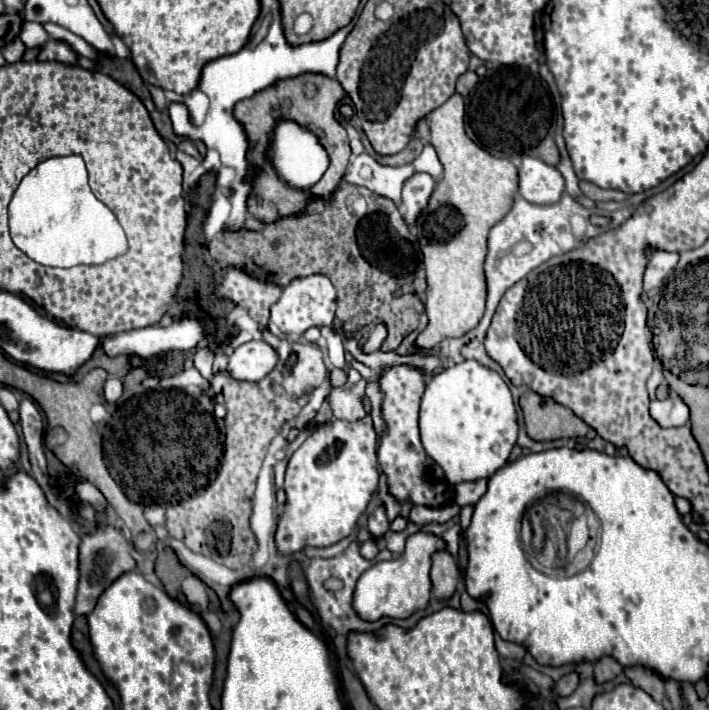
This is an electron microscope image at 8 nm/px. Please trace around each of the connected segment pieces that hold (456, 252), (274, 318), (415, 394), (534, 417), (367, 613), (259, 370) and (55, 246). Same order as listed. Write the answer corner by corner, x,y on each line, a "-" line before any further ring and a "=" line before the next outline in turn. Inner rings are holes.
454,93
444,105
424,117
430,129
426,141
434,145
444,165
444,179
436,185
426,209
436,209
436,205
456,205
460,217
464,217
464,229
460,229
448,245
424,245
424,235
420,237
421,261
428,281
425,313
430,319
428,327
416,339
422,349
432,349
442,339
462,337
480,323
486,307
484,259
488,233
512,209
518,191
516,167
508,159
492,157
468,139
464,131
464,113
464,101
=
310,275
310,277
298,277
288,287
284,287
284,293
280,301
272,307
270,321
280,327
286,335
302,335
308,327
328,327
334,323
336,313
336,289
332,281
326,275
=
392,365
386,367
380,375
380,391
384,393
382,399
382,419
386,429
378,439
378,471
386,475
388,491
396,497
398,503
414,503
414,505
428,505
428,507
444,507
454,501
454,487
446,481
436,483
428,469
428,455
420,443
418,433
418,407
420,397
426,387
426,373
420,367
412,365
=
526,391
520,397
526,431
536,441
566,439
566,437
594,437
594,429
586,425
574,411
556,403
550,397
542,397
534,391
=
416,533
408,537
406,551
400,559
380,561
372,569
364,571
354,593
354,609
362,619
376,621
378,617
408,617
416,609
424,609
430,601
430,557
436,549
442,549
440,537
430,533
=
264,339
240,345
228,361
228,373
238,381
260,381
278,365
278,353
=
80,155
50,157
38,163
14,191
8,215
14,245
40,265
60,269
104,265
128,251
126,235
114,213
90,191

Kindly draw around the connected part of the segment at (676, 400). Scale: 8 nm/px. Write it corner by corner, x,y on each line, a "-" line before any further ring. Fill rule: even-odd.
672,393
668,399
660,401
654,399
650,403
650,415
662,425
662,427
680,427
680,425
688,425
690,423
690,413
688,413
688,405
676,395

